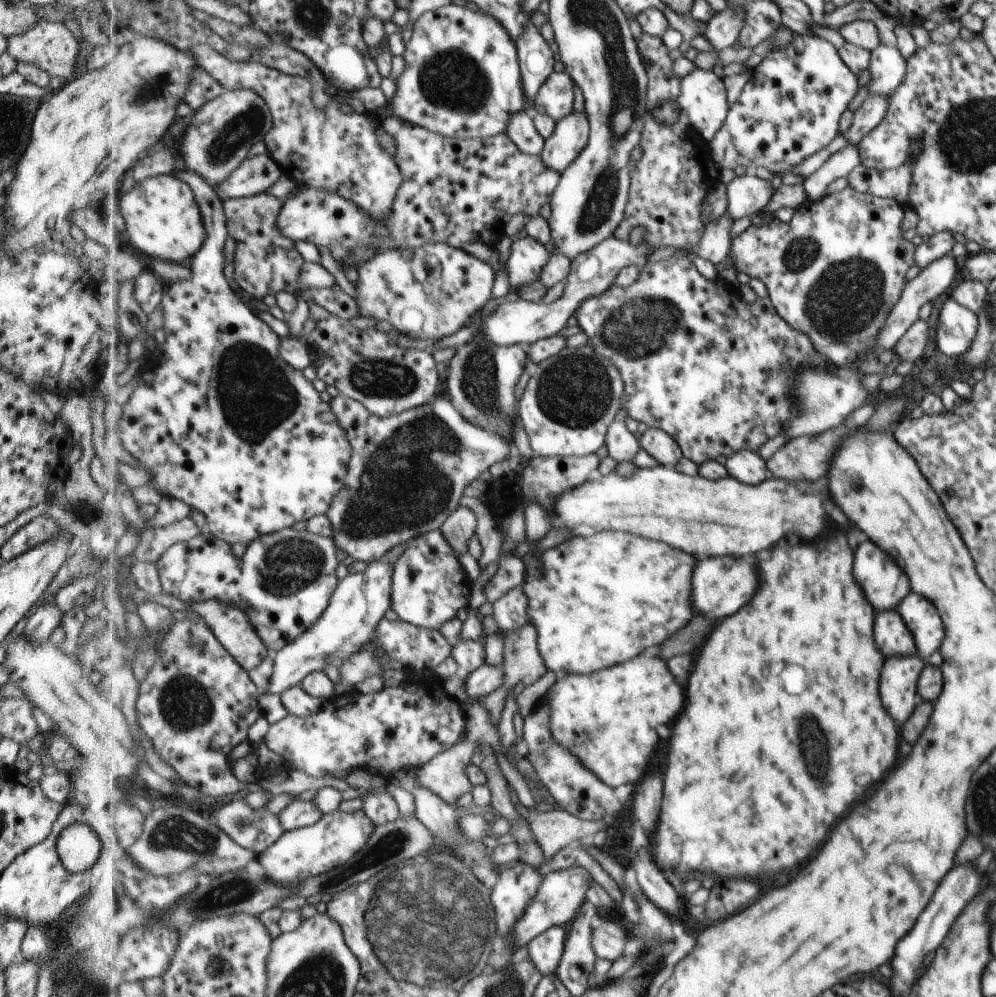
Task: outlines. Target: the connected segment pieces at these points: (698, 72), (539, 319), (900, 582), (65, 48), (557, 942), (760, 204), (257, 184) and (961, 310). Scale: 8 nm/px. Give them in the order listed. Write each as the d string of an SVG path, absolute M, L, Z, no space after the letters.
M696 68L690 75L683 76L682 95L678 98L679 104L685 110L685 114L691 116L691 124L705 140L711 142L722 130L730 114L730 100L725 80L717 77L711 69L706 71Z
M611 236L599 243L589 252L584 252L572 261L572 269L563 291L563 295L551 304L545 302L533 302L525 299L503 302L484 323L477 335L485 335L488 341L493 341L499 346L511 346L512 344L530 344L538 340L558 335L563 328L567 328L567 322L571 316L576 316L579 307L588 298L602 295L614 284L619 273L628 266L638 266L649 262L650 247L642 240L636 247L629 241L619 240Z
M863 542L855 550L855 582L863 588L863 596L867 596L867 602L877 611L895 610L898 602L910 591L905 574L871 542Z
M38 19L38 21L23 34L9 36L6 39L6 51L15 61L34 64L40 68L49 78L59 78L63 82L72 78L75 59L83 54L84 49L79 47L77 40L63 25L53 19Z
M556 926L536 936L527 946L529 956L542 975L557 975L568 936L565 927Z
M748 173L727 184L727 212L733 220L759 214L771 202L771 182Z
M265 153L245 160L229 180L213 188L223 190L231 199L250 197L269 190L283 173L276 160Z
M948 296L938 314L934 341L937 351L951 359L963 354L975 336L977 325L976 313Z

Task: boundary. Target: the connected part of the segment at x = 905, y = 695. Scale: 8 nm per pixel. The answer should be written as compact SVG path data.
M915 655L910 657L891 657L887 658L887 668L883 668L883 708L895 716L895 722L903 724L911 718L919 698L917 697L917 682L919 672L922 672L923 662Z

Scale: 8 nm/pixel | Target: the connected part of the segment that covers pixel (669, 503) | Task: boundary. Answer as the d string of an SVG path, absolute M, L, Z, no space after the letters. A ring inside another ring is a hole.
M661 465L654 469L636 468L633 476L629 478L623 478L614 471L607 476L596 475L563 495L558 500L556 510L549 514L556 528L572 529L577 535L583 534L585 537L603 530L623 530L667 542L675 548L683 548L685 552L691 552L699 556L699 560L703 560L709 556L759 554L763 550L771 550L771 546L775 546L775 542L779 542L787 534L795 534L801 540L813 540L825 528L827 512L823 510L823 504L827 500L829 494L825 486L821 494L809 494L799 490L795 482L787 482L773 476L759 486L747 486L731 476L711 482L701 474L689 476L673 470L672 467Z

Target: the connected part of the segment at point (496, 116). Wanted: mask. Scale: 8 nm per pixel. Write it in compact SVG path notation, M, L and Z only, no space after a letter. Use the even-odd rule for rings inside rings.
M453 3L427 11L413 24L412 37L405 44L403 58L405 67L397 78L396 93L385 108L375 111L383 120L397 117L446 137L489 139L508 132L512 115L530 113L516 40L501 21L485 11L469 10ZM388 106L391 108L390 114L385 111Z

